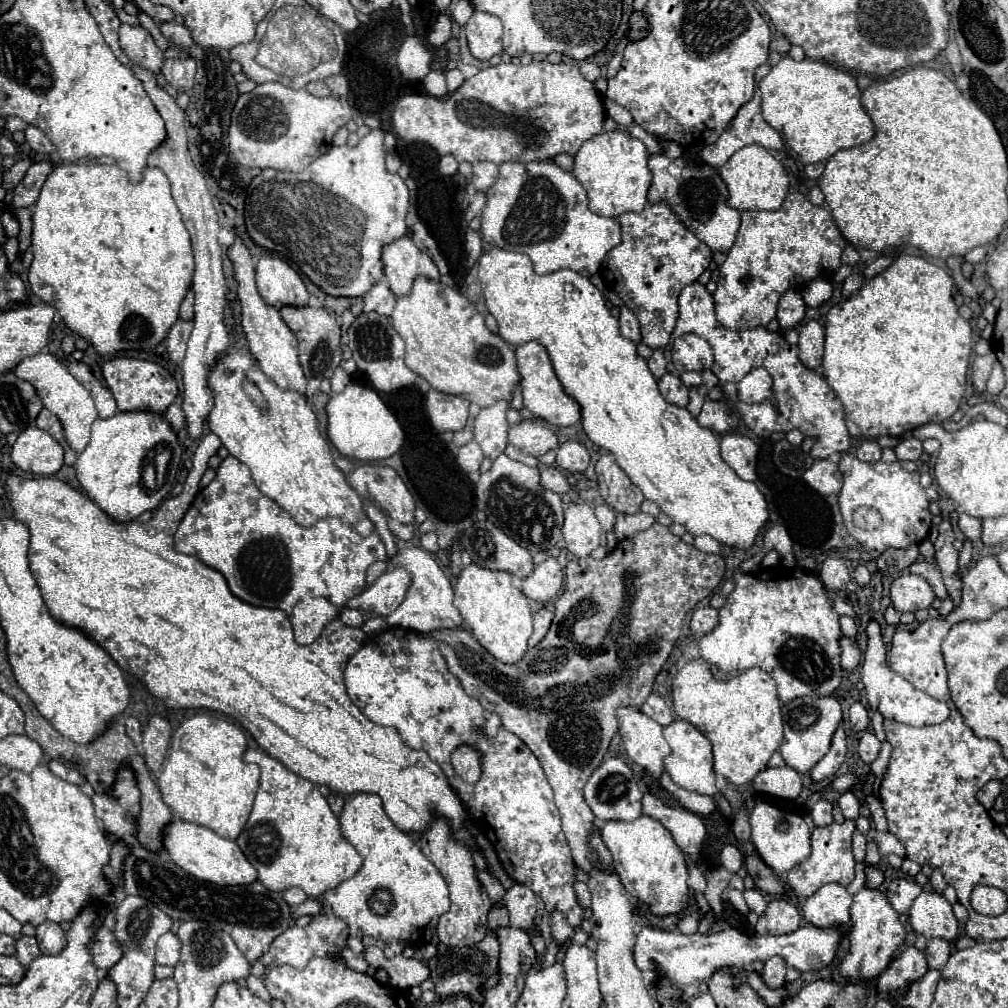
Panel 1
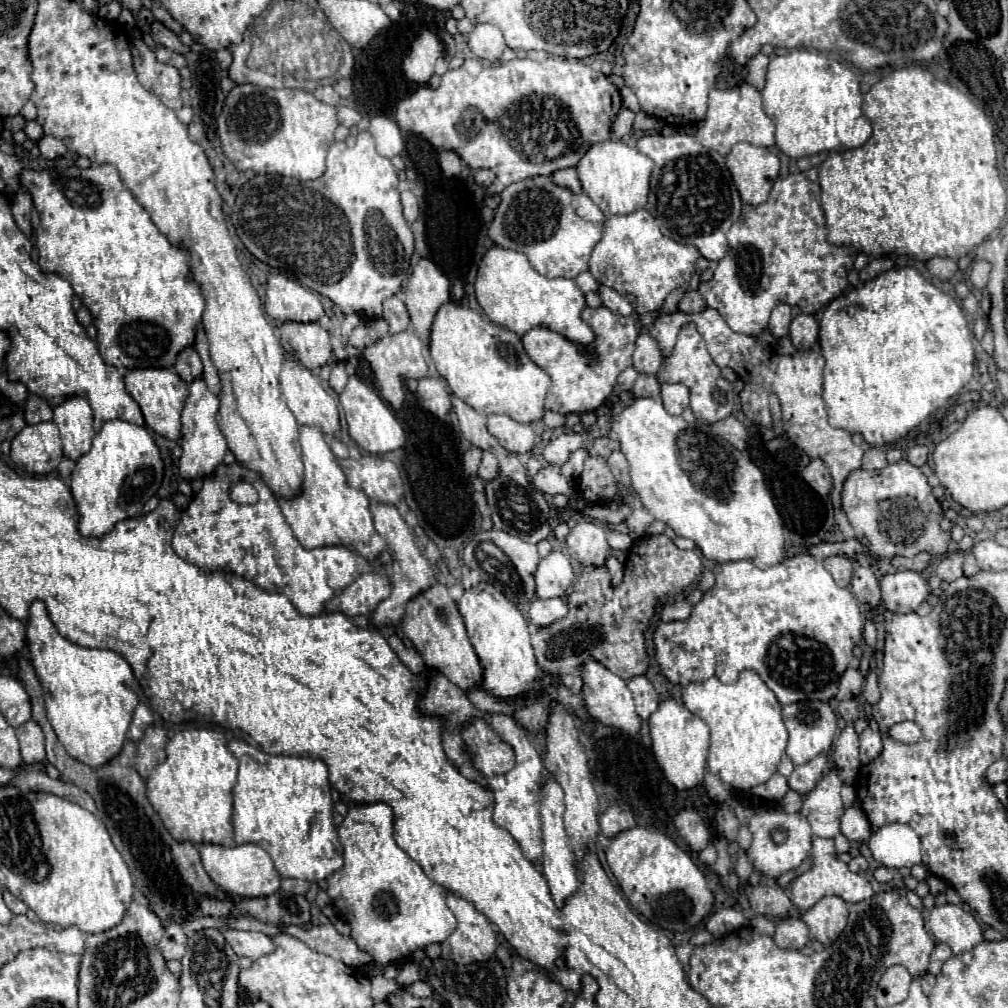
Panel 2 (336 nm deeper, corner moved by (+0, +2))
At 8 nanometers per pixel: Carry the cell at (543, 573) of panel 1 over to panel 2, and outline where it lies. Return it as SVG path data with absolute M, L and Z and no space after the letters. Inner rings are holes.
M552 551L538 565L536 593L540 599L564 597L572 579L574 579L574 569L570 565L570 559L562 551Z

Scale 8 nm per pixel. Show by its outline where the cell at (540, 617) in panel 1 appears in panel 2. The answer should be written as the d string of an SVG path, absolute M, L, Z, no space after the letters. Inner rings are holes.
M536 599L530 603L530 621L536 627L548 627L568 613L564 599Z

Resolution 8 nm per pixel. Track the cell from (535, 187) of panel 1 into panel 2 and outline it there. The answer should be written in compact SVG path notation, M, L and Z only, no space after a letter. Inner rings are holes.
M534 177L534 179L526 179L520 183L508 185L500 193L500 197L502 197L502 201L500 201L494 221L490 223L490 229L488 229L488 235L494 243L498 243L500 247L524 253L528 257L528 261L532 263L532 267L546 277L574 279L578 273L588 271L590 253L592 253L594 245L598 243L598 239L602 237L602 229L604 229L604 213L598 209L598 205L588 195L584 195L584 193L576 195L570 189L558 187L550 181L550 177Z

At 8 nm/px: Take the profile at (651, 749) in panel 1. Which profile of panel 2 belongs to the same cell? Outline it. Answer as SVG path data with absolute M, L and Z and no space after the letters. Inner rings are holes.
M586 661L586 663L582 663L582 681L584 681L584 685L582 685L584 705L586 705L586 711L594 719L600 719L604 725L618 727L620 731L624 731L632 737L640 737L640 717L636 713L632 693L628 691L624 679L620 679L618 675L614 675L612 671L602 667L602 663L598 663L598 661Z

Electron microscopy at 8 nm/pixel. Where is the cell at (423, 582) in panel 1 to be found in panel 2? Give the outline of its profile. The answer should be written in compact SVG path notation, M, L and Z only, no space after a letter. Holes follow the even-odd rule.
M372 501L370 503L370 511L372 511L372 517L374 517L374 527L376 531L386 539L388 543L388 549L390 549L390 555L394 559L392 563L392 569L394 569L394 575L392 575L392 593L388 599L384 599L372 613L372 623L374 627L388 627L392 623L398 623L404 613L406 613L406 603L416 597L422 589L434 585L438 581L438 573L436 573L436 565L432 565L422 553L420 549L416 547L414 543L414 535L410 531L410 527L406 525L406 521L402 519L402 515L398 513L398 509L394 505L388 505L388 503L376 503Z

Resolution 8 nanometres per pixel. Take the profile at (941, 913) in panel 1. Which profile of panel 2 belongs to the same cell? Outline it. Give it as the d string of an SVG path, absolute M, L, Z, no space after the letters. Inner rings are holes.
M942 905L930 911L930 931L940 943L946 943L954 953L970 951L982 937L982 927L972 913L966 913L958 905Z

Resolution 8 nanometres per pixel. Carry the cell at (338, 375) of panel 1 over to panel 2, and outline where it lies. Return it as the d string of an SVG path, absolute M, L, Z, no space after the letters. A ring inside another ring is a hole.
M334 361L332 363L332 375L330 375L330 387L336 393L342 393L344 387L346 387L346 381L348 381L348 375L344 371L344 363L342 361Z

